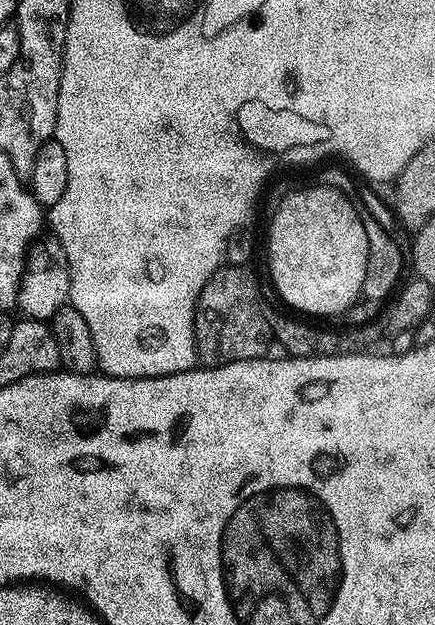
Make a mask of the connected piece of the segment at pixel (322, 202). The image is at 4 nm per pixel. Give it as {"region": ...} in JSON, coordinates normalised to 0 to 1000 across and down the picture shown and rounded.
{"region":[[[731,294],[733,298],[706,298],[699,304],[678,304],[660,310],[641,323],[632,344],[623,349],[623,363],[614,368],[614,419],[623,424],[623,451],[632,464],[671,490],[690,504],[697,502],[770,502],[786,504],[791,496],[828,482],[839,448],[839,416],[848,416],[848,384],[839,378],[839,363],[830,360],[830,346],[821,346],[821,333],[811,333],[805,315],[784,304],[772,304],[759,294]]]}

